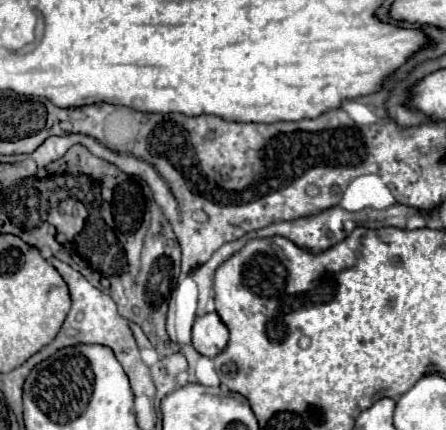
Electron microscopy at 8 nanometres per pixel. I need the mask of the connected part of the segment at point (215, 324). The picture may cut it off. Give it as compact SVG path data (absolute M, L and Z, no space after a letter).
M206 313L194 321L192 347L204 357L220 355L228 345L228 329L216 313Z

